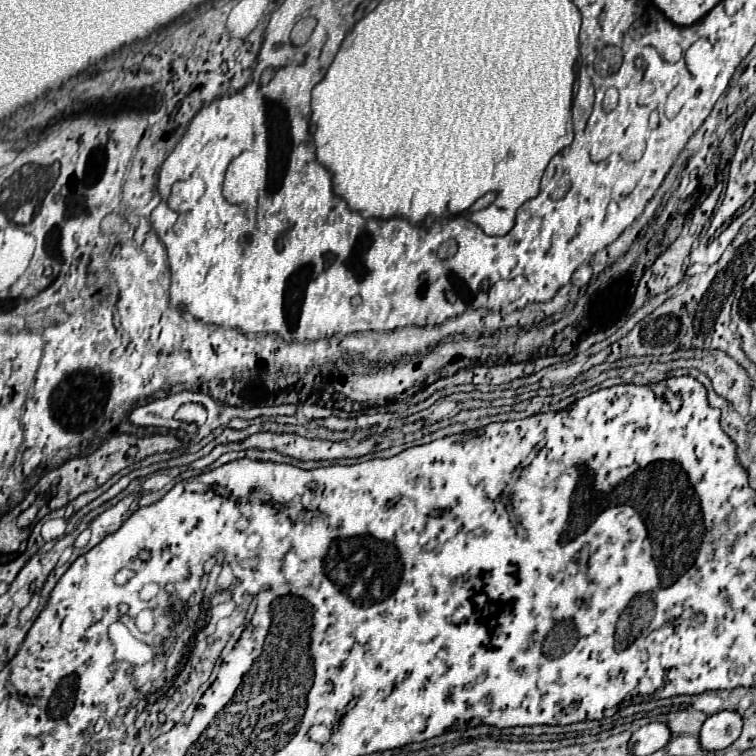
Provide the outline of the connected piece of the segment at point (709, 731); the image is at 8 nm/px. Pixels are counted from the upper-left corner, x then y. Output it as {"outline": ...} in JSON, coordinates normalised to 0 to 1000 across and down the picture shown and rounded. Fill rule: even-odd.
{"outline":[[[954,939],[948,944],[940,944],[930,955],[925,981],[933,992],[956,992],[978,976],[980,960],[983,960],[983,950],[978,942]]]}

